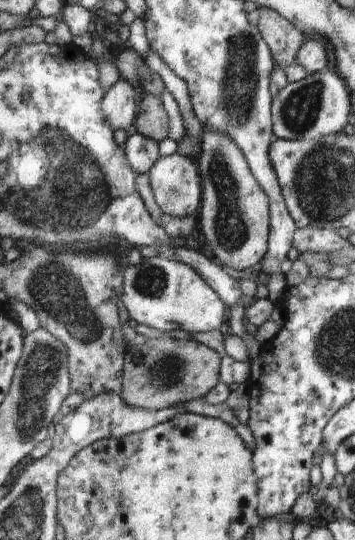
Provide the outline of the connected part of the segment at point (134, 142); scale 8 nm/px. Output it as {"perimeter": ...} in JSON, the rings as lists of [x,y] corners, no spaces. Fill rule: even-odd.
{"perimeter":[[[136,131],[126,139],[126,158],[136,174],[144,174],[160,158],[159,143]]]}

